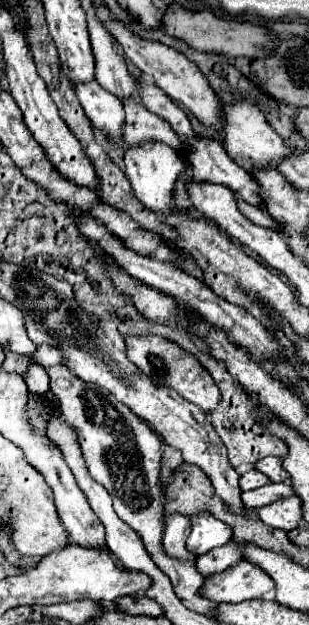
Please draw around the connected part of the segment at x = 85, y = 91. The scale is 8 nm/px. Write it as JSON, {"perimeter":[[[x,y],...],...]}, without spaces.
{"perimeter":[[[96,79],[84,81],[82,85],[74,85],[74,89],[90,123],[96,129],[100,129],[108,141],[120,143],[124,109],[118,97],[114,97],[112,93],[106,93],[106,89],[102,89],[102,85],[96,83]]]}

